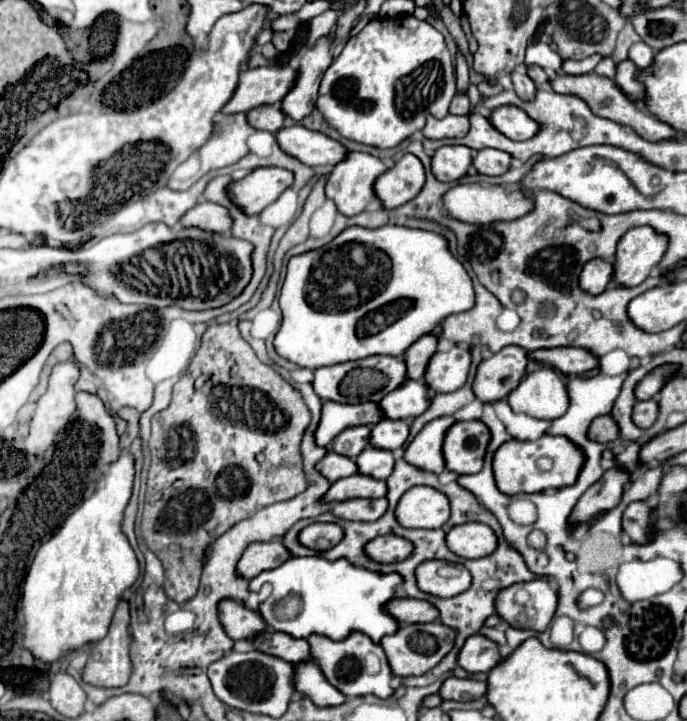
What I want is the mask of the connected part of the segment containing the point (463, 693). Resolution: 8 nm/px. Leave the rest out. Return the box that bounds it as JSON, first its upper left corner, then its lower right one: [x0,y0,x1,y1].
[439,678,487,702]

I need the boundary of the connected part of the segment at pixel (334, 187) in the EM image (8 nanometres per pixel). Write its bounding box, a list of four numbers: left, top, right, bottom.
[327,152,387,216]

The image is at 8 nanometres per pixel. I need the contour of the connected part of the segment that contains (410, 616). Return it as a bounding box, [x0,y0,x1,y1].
[387,598,439,622]

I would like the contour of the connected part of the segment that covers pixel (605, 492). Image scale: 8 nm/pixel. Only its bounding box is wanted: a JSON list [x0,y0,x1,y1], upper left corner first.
[571,466,631,524]

